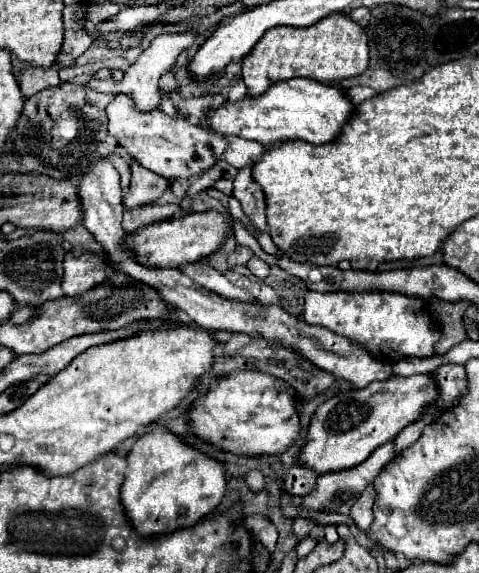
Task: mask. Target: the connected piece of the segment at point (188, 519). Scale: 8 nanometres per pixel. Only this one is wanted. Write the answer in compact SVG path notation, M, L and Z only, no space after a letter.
M158 426L152 432L138 438L138 442L132 446L132 450L128 452L126 458L128 458L128 468L126 468L126 478L122 482L120 500L124 504L126 516L132 520L134 528L142 536L150 536L156 532L168 534L168 532L174 532L176 528L192 526L202 516L210 514L222 502L222 498L226 494L226 484L228 484L226 464L200 452L198 448L190 446L184 438L180 438L178 434L174 434L168 428Z

